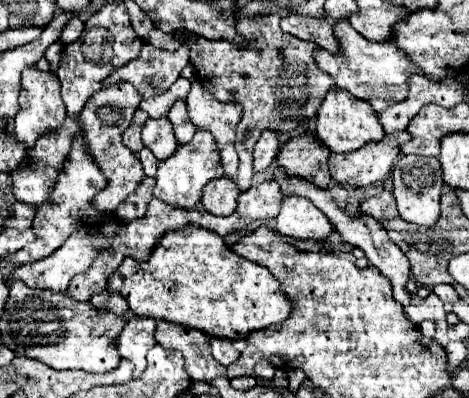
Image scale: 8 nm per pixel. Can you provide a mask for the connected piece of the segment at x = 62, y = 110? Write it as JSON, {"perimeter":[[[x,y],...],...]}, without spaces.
{"perimeter":[[[30,66],[22,72],[22,90],[20,90],[20,110],[16,114],[16,138],[28,148],[34,146],[36,138],[48,130],[54,130],[66,118],[66,106],[60,98],[60,82],[52,72],[42,72],[36,66]]]}

